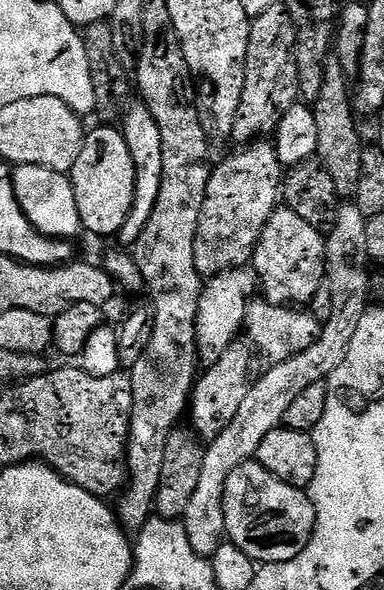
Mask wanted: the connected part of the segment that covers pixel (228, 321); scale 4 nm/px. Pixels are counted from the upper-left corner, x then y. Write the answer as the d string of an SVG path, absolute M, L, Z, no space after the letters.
M249 267L229 269L226 273L220 273L204 282L197 316L197 359L202 366L219 363L219 358L227 352L229 344L238 340L249 303L254 300L256 294L253 292L258 292L258 289L257 274Z

